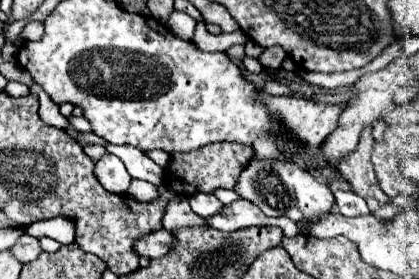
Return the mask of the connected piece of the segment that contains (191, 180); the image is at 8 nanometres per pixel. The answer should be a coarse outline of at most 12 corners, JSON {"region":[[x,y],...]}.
{"region":[[236,142],[172,154],[178,194],[234,188],[252,158]]}

